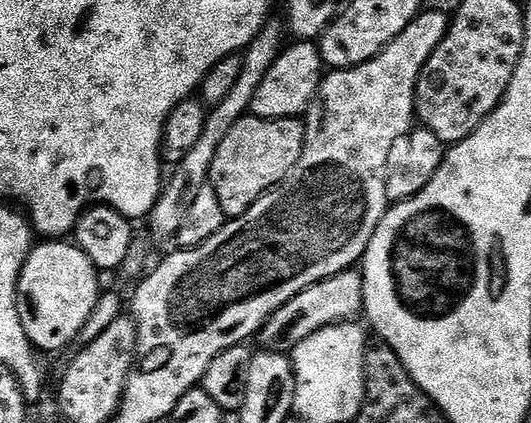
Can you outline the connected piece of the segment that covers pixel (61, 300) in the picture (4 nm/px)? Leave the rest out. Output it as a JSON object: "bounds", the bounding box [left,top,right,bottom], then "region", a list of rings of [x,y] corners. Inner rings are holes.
{"bounds":[18,239,102,354],"region":[[[48,239],[40,243],[44,245],[37,244],[18,279],[18,315],[22,315],[22,327],[26,327],[33,349],[41,354],[56,353],[75,342],[82,323],[90,319],[90,311],[94,311],[94,303],[98,303],[102,292],[101,274],[96,265],[79,245],[66,242]]]}

